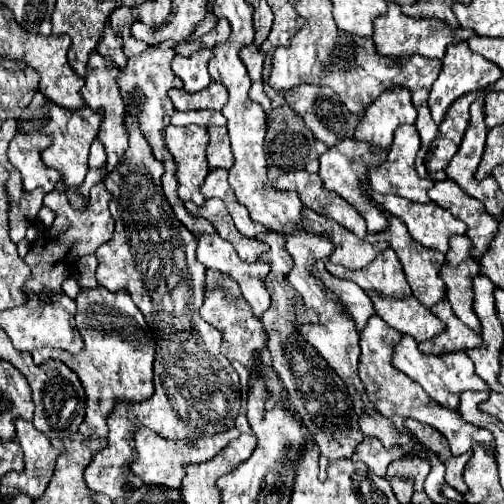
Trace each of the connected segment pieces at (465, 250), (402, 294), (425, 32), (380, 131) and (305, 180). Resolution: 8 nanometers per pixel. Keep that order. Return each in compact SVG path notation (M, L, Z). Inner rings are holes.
M453 236L451 250L445 254L441 278L447 286L447 300L451 300L455 316L479 334L479 318L473 312L473 286L471 278L479 274L479 262L471 256L473 242L467 236Z
M391 248L383 250L383 254L379 254L369 266L355 270L355 272L345 270L343 266L333 264L331 260L325 262L325 268L339 278L353 280L363 290L377 290L379 294L385 294L391 298L409 298L411 296L409 282L403 274L403 268L399 266L399 258L395 250Z
M391 4L387 14L375 18L375 34L373 34L373 42L377 48L377 54L383 54L387 58L411 58L413 54L425 56L425 58L437 58L441 60L445 56L445 50L449 44L457 44L457 42L467 42L473 36L471 30L467 28L457 28L451 30L449 26L443 26L443 22L439 20L427 20L427 18L409 18L401 14L401 8Z
M393 88L383 92L361 116L355 140L367 140L371 150L389 152L393 134L403 124L415 124L417 110L407 88Z
M289 172L289 174L279 176L275 180L275 188L277 190L295 190L295 192L299 192L299 196L301 196L301 200L307 208L339 222L341 226L345 226L347 230L357 234L359 238L367 236L363 216L359 216L359 212L349 202L343 202L343 198L339 198L337 194L331 194L321 184L319 174Z

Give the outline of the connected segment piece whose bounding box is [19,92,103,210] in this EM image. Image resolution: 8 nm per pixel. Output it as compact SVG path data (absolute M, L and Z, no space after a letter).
M37 92L35 98L33 98L33 102L25 108L23 124L19 126L21 132L33 132L33 130L53 132L53 146L47 148L47 150L43 150L41 158L43 158L45 166L51 166L51 168L59 170L61 182L67 188L65 194L69 198L69 204L75 210L85 210L89 206L89 200L79 194L79 186L83 184L85 174L89 170L89 146L99 136L101 122L103 122L103 112L99 112L99 110L91 110L91 108L85 106L81 110L69 112L69 110L59 108L57 104L49 102L41 92Z

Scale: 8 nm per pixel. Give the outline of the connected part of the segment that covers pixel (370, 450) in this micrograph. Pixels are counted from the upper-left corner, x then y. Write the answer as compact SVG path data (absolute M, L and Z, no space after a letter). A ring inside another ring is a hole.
M363 438L363 442L355 448L353 452L353 460L361 460L365 462L375 474L383 476L387 466L397 460L397 458L403 458L403 448L393 448L393 450L385 450L385 446L375 440L375 438ZM397 452L397 454L395 454Z

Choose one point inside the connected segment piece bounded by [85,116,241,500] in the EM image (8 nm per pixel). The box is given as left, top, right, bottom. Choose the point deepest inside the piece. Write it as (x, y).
(152, 254)

